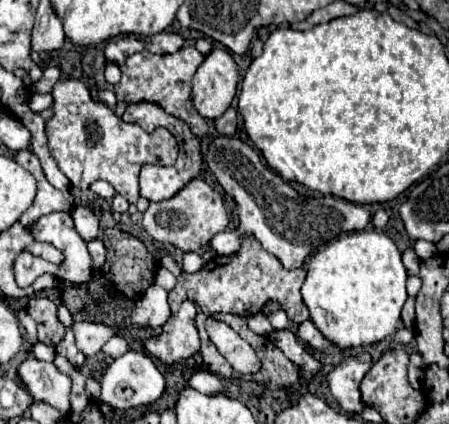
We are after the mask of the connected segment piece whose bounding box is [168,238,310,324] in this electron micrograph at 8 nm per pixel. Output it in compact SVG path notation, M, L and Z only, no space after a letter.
M244 238L240 252L232 254L232 256L214 256L210 262L204 264L202 270L194 272L194 274L186 274L182 272L178 276L178 284L176 288L168 294L168 302L170 302L170 310L178 310L178 304L174 304L174 300L192 300L194 304L198 304L202 308L204 314L216 314L216 312L230 312L230 314L238 314L238 316L252 316L262 312L262 308L270 302L276 300L282 310L288 314L290 322L304 322L310 318L308 308L302 302L300 296L300 286L306 278L306 270L304 268L296 268L296 270L286 270L280 260L276 256L272 256L270 252L266 252L260 242L256 238Z

